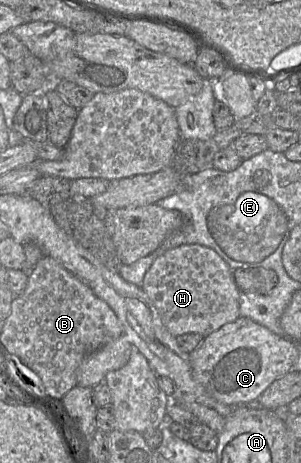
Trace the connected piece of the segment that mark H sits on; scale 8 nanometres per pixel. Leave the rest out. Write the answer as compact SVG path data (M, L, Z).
M183 244L161 252L146 272L141 287L158 311L165 328L174 337L185 333L198 333L205 337L240 317L240 290L233 269L216 251L200 244Z

